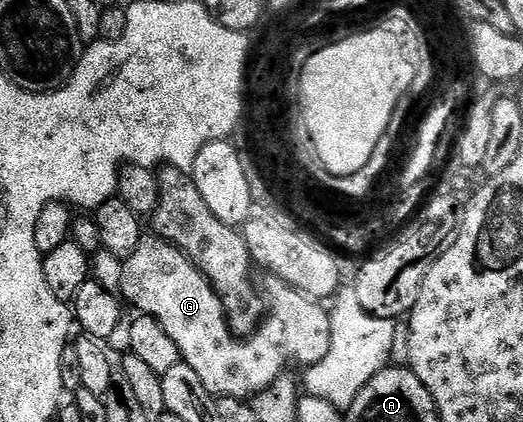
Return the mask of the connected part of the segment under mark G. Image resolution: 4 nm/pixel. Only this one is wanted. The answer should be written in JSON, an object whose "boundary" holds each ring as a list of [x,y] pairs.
{"boundary":[[[143,236],[136,252],[124,259],[123,280],[120,294],[127,303],[135,306],[138,314],[152,316],[172,336],[176,348],[180,348],[182,361],[187,362],[200,376],[200,381],[208,392],[218,398],[253,399],[264,388],[270,386],[289,366],[289,362],[299,362],[302,368],[311,366],[324,358],[332,336],[329,309],[319,299],[311,298],[304,291],[289,284],[279,285],[278,314],[267,313],[253,334],[236,336],[226,323],[226,313],[222,299],[210,286],[208,281],[194,266],[194,261],[182,250],[157,236]]]}

